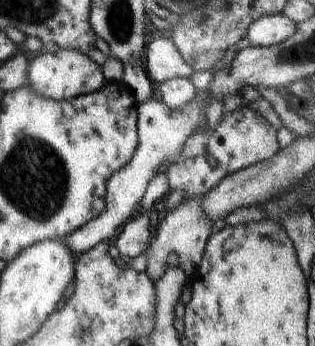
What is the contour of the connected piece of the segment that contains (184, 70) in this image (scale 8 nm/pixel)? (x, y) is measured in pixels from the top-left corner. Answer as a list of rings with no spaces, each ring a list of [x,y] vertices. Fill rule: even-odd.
[[[168,36],[154,37],[146,44],[144,68],[155,87],[175,77],[190,78],[195,72]]]

